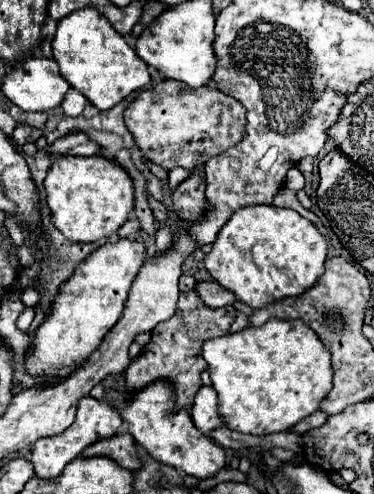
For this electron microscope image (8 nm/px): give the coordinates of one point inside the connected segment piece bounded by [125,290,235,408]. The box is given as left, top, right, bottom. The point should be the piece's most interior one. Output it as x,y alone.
174,352

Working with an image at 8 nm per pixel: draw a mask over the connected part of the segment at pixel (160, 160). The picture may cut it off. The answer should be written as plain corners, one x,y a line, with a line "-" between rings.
163,80
137,96
127,108
125,124
147,160
167,170
173,170
175,166
197,168
211,156
217,156
243,140
247,110
239,100
223,94
219,88
191,88
179,80

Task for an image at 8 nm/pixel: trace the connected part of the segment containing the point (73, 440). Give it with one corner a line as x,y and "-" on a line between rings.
85,396
81,402
79,402
79,410
77,410
77,418
75,422
63,432
63,434
57,434
57,436
49,436
49,438
41,438
33,444
31,448
31,462
35,466
35,474
39,478
57,478
63,468
81,454
81,450
101,438
111,438
119,432
123,420
119,416
119,412
105,400
97,400
93,396

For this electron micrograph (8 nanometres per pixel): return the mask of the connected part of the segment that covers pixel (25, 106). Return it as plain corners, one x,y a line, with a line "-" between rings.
29,58
23,64
17,64
5,78
1,86
3,94
25,112
49,112
61,106
65,94
71,90
71,84
61,76
59,64
53,58

